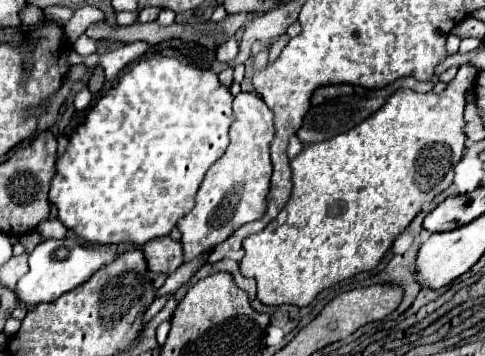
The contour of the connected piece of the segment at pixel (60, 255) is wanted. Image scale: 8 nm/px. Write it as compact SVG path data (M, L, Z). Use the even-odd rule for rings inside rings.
M76 238L44 240L40 242L28 258L30 270L16 284L16 298L24 306L38 306L42 302L54 302L64 292L84 284L98 268L106 266L118 254L118 246L86 246Z

